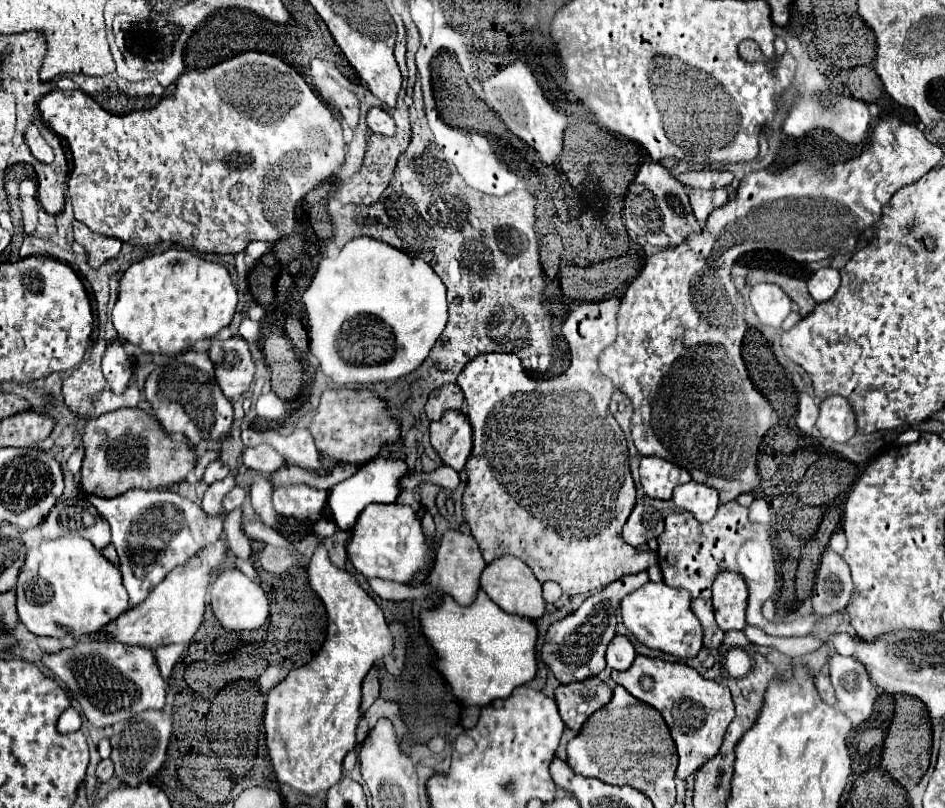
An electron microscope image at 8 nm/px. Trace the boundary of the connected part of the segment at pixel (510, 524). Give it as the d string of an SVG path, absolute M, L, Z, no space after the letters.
M613 295L571 307L567 325L561 325L565 347L553 353L571 355L571 365L557 377L529 379L519 357L513 353L495 353L471 359L457 379L473 427L473 451L465 465L469 479L463 495L463 519L469 525L483 559L491 563L503 555L519 557L533 569L541 583L559 583L567 597L603 589L623 575L641 573L651 565L657 565L655 551L639 551L621 537L621 527L635 505L635 485L629 471L625 435L607 409L613 395L613 383L597 367L599 353L615 341L617 311L619 299Z

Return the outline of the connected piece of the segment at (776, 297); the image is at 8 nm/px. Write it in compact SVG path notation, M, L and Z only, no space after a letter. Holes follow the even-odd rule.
M761 283L751 289L751 305L763 325L781 329L781 323L791 313L791 299L783 293L779 285ZM775 305L783 305L781 309Z

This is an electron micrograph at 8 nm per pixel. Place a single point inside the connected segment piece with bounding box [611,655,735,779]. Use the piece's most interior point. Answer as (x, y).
(697, 711)

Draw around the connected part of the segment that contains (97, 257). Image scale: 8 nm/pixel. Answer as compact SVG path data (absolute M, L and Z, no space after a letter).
M73 219L73 233L75 233L75 241L87 249L91 267L99 267L107 259L117 257L121 245L123 245L115 237L103 237L95 231L89 231L89 227L77 219Z

